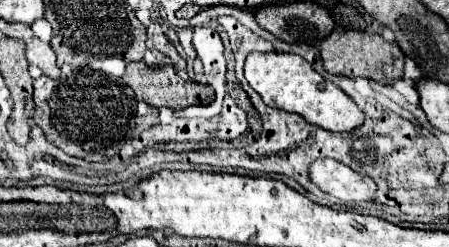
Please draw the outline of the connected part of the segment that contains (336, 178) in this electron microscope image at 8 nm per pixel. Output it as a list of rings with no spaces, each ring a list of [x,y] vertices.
[[[319,159],[311,165],[311,181],[343,203],[365,203],[375,197],[377,185],[371,177],[359,175],[335,159]]]

